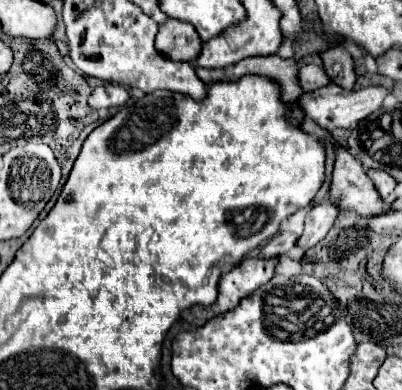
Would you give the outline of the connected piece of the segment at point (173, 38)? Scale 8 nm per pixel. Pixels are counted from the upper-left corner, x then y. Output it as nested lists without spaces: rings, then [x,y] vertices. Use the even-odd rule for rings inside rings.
[[[166,20],[156,36],[156,48],[170,60],[194,62],[202,50],[202,40],[192,24],[180,20]]]

